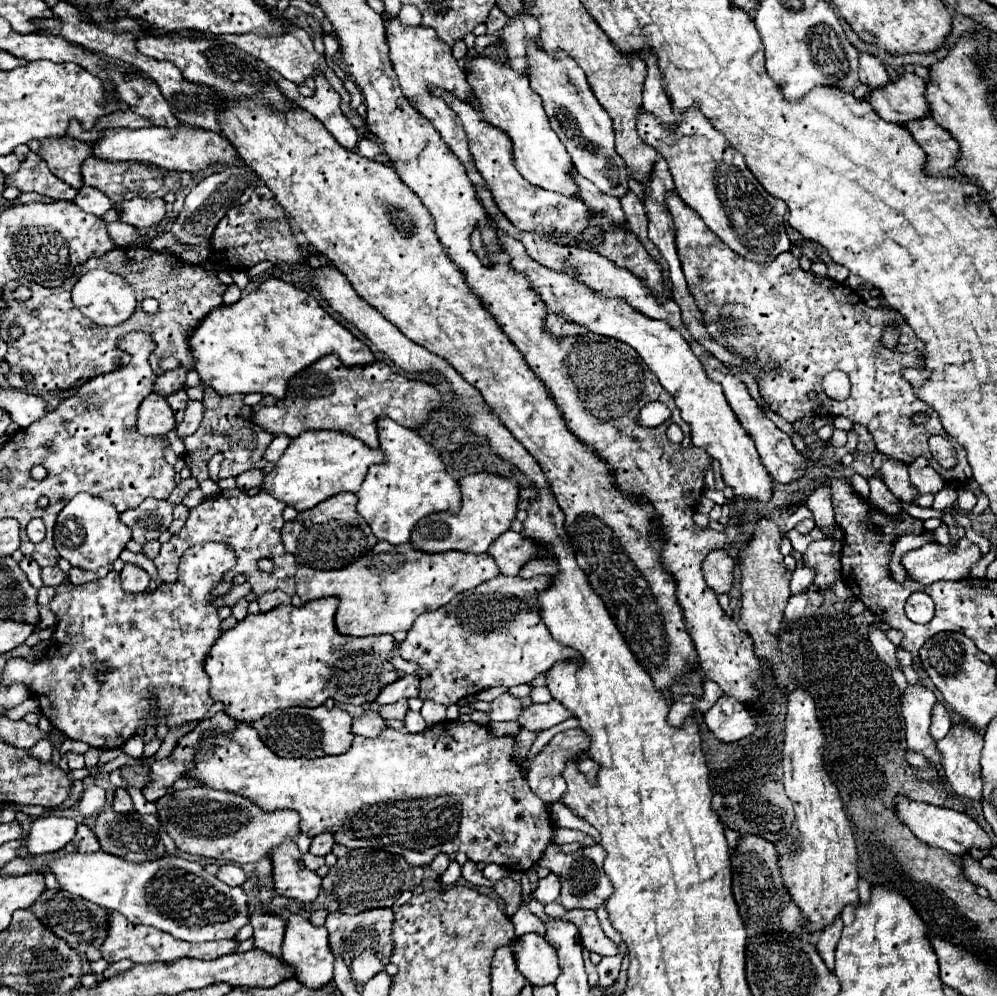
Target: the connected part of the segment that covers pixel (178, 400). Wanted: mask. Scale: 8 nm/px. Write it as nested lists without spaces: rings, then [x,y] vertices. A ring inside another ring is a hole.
[[[180,390],[180,392],[176,392],[174,396],[170,396],[170,398],[166,398],[166,400],[168,400],[170,408],[174,410],[176,422],[180,424],[180,420],[184,418],[184,410],[186,410],[186,404],[188,404],[188,394],[186,394],[184,390]]]

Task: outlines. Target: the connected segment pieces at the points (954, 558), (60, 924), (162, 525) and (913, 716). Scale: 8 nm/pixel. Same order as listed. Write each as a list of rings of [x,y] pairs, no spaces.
[[[962,538],[958,544],[956,544],[956,550],[952,550],[952,546],[942,546],[942,544],[936,544],[936,542],[928,542],[924,544],[922,548],[918,550],[910,550],[902,556],[902,566],[906,568],[908,576],[924,586],[932,584],[932,582],[938,582],[938,580],[962,580],[970,574],[970,566],[974,562],[980,560],[980,548],[970,542],[968,538]]]
[[[44,890],[38,900],[30,906],[34,916],[58,938],[62,938],[70,948],[74,948],[80,956],[86,952],[88,946],[100,948],[108,934],[108,912],[98,904],[88,900],[80,900],[80,896],[68,896],[64,890]]]
[[[144,500],[138,508],[122,512],[120,520],[132,530],[132,540],[146,544],[156,540],[172,524],[172,504],[166,500]]]
[[[908,684],[902,692],[902,714],[906,720],[908,750],[926,756],[930,762],[940,764],[940,752],[930,736],[930,712],[936,696],[924,684]]]

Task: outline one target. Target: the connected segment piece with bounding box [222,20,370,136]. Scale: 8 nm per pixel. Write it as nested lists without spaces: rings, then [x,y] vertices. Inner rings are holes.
[[[284,20],[284,24],[288,26],[288,32],[282,34],[282,36],[260,38],[260,36],[254,36],[254,34],[240,34],[240,36],[222,36],[222,38],[224,38],[226,42],[236,44],[238,48],[244,48],[244,52],[250,52],[256,60],[262,60],[264,64],[268,64],[270,70],[280,72],[286,80],[290,80],[290,82],[294,82],[294,84],[304,84],[304,80],[306,80],[306,78],[312,78],[314,72],[322,72],[322,74],[328,78],[328,82],[336,88],[336,92],[340,94],[340,98],[342,98],[340,108],[342,108],[344,116],[352,122],[352,126],[354,126],[356,130],[364,128],[364,136],[370,136],[370,130],[368,130],[368,126],[366,126],[366,120],[364,120],[358,112],[350,110],[350,100],[352,100],[352,96],[350,96],[348,90],[344,88],[344,82],[342,82],[342,80],[334,74],[334,70],[328,66],[324,54],[318,54],[318,52],[314,50],[312,38],[310,38],[302,28],[298,28],[296,24],[292,24],[292,22],[288,22],[288,20]]]

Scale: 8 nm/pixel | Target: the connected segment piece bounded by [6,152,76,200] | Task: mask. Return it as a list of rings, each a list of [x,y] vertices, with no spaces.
[[[34,152],[26,156],[14,178],[6,176],[6,186],[16,186],[20,192],[38,192],[52,200],[74,200],[76,196],[76,190],[56,178],[46,162]]]

